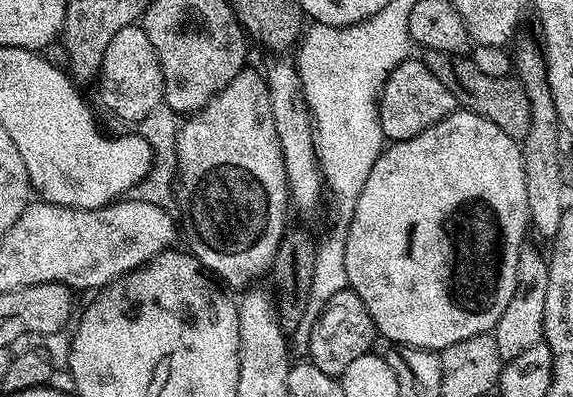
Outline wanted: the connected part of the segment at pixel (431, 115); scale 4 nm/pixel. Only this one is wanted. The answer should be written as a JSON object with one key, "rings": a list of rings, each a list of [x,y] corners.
{"rings":[[[406,60],[389,74],[379,99],[379,120],[381,133],[389,142],[402,142],[411,136],[419,136],[431,124],[443,120],[458,109],[455,96],[443,88],[442,82],[427,68],[424,61]]]}

